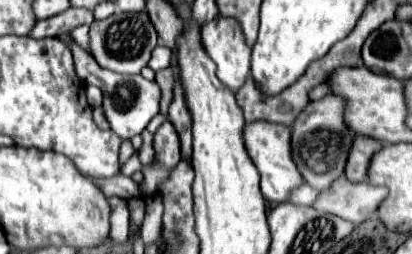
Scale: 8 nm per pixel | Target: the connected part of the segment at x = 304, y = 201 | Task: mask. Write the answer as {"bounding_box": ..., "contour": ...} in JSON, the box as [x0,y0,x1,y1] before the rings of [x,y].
{"bounding_box":[290,185,320,205],"contour":[[[302,185],[302,187],[298,187],[292,193],[290,203],[296,203],[296,205],[314,205],[316,197],[320,197],[320,191],[318,189],[312,189],[310,185]]]}

